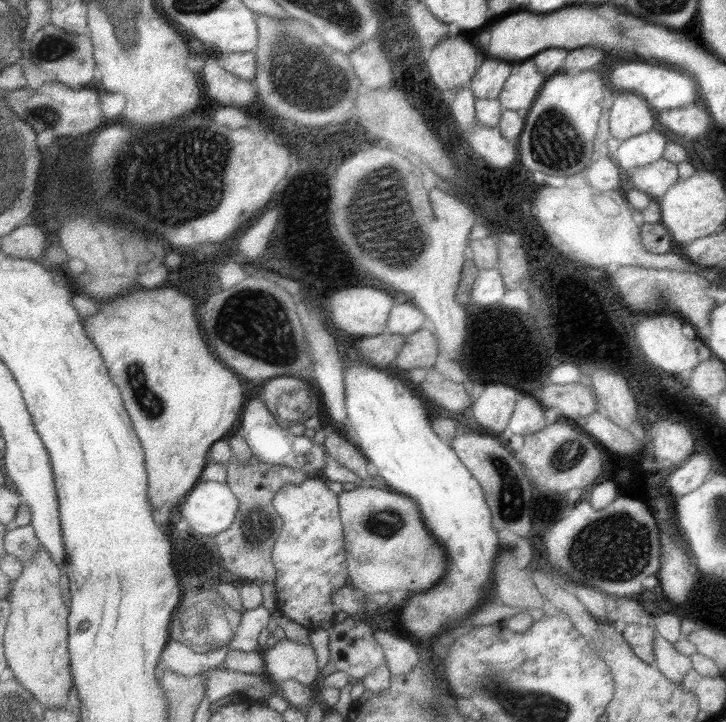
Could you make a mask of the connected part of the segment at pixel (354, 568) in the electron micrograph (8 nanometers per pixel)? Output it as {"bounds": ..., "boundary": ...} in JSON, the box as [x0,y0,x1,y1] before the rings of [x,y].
{"bounds":[337,484,445,594],"boundary":[[[363,484],[337,498],[345,534],[349,584],[359,594],[387,594],[397,588],[415,594],[431,588],[445,574],[445,550],[425,528],[415,500],[373,484]]]}

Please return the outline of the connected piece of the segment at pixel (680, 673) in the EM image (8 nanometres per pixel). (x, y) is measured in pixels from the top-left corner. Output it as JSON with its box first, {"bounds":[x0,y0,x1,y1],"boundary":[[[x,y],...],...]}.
{"bounds":[653,636,693,684],"boundary":[[[655,636],[653,640],[653,656],[655,656],[655,670],[661,672],[661,676],[665,676],[667,682],[671,684],[681,684],[685,674],[693,670],[691,658],[677,654],[675,648],[661,636]]]}

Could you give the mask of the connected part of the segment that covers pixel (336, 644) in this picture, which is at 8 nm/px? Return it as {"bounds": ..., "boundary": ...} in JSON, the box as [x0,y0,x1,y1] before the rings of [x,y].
{"bounds":[319,616,387,680],"boundary":[[[347,616],[343,622],[333,622],[331,630],[329,630],[329,660],[323,666],[319,676],[329,676],[333,672],[343,672],[351,680],[363,680],[363,676],[373,672],[377,666],[387,664],[383,650],[375,642],[375,636],[373,636],[375,632],[373,630],[375,628],[365,626],[363,622],[351,620],[351,616]]]}

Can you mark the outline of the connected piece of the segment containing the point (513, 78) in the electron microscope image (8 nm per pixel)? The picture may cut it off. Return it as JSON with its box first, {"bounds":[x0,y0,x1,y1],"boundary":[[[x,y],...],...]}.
{"bounds":[499,58,549,118],"boundary":[[[529,58],[521,66],[513,66],[513,72],[503,84],[503,90],[499,92],[499,104],[503,110],[513,110],[521,118],[525,118],[531,110],[531,104],[539,96],[543,84],[549,76],[541,74],[535,66],[535,62]]]}

